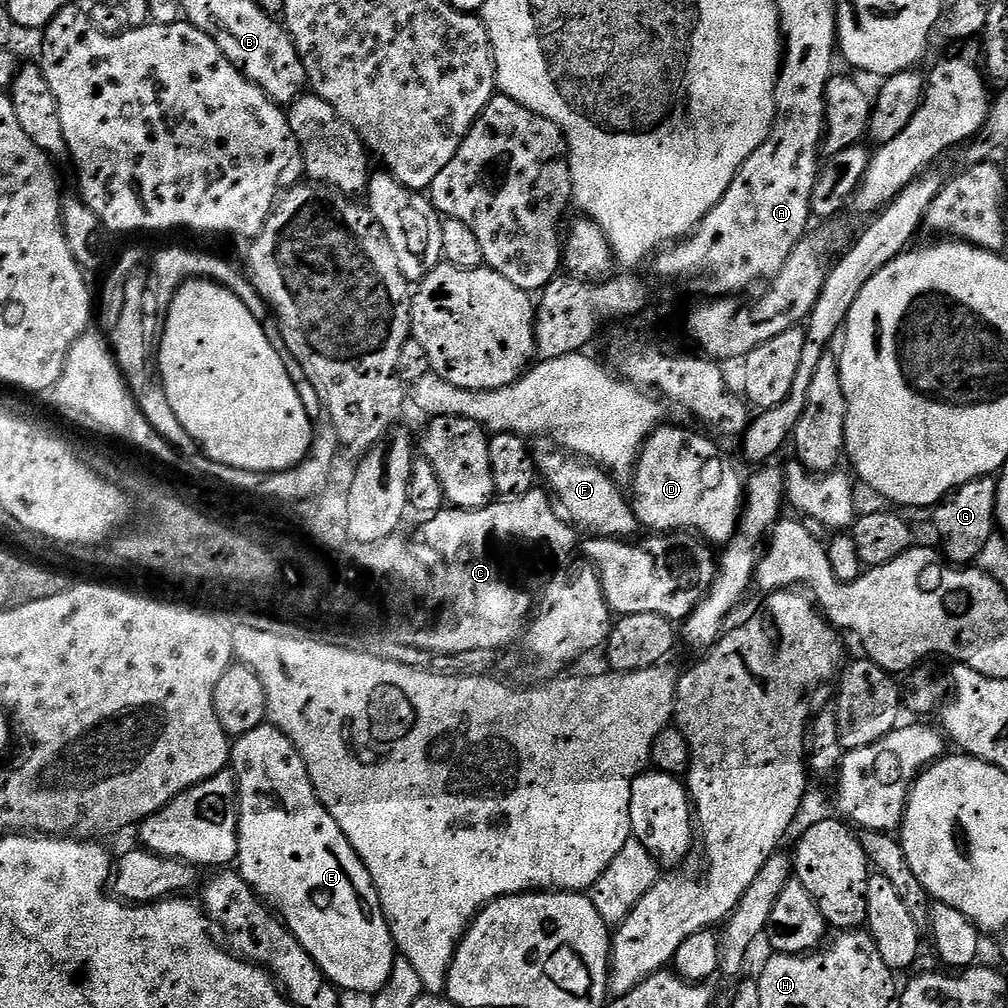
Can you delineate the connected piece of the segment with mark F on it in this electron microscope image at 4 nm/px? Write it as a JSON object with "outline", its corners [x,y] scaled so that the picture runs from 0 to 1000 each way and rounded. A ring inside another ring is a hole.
{"outline":[[[547,446],[534,456],[534,468],[544,481],[543,487],[558,505],[559,511],[576,529],[584,528],[584,533],[604,532],[606,536],[623,536],[633,528],[631,511],[624,493],[610,480],[612,477],[594,460],[568,452],[559,446]]]}

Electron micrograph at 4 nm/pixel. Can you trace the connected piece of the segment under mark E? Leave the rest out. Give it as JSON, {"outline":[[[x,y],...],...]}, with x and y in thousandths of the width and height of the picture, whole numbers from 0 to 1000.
{"outline":[[[259,720],[248,724],[248,728],[233,731],[232,737],[230,738],[228,762],[234,772],[236,805],[238,808],[236,819],[234,820],[234,826],[236,827],[236,847],[232,854],[238,870],[254,884],[255,889],[259,893],[265,895],[273,902],[277,912],[281,913],[284,920],[290,924],[292,931],[300,938],[300,942],[304,942],[304,946],[308,946],[310,953],[316,958],[319,966],[326,974],[332,976],[334,981],[358,983],[359,986],[365,986],[371,989],[373,985],[380,982],[383,978],[384,971],[387,970],[388,960],[391,958],[392,952],[395,949],[393,937],[389,934],[389,924],[381,910],[381,904],[375,891],[375,883],[371,879],[371,875],[367,871],[363,859],[355,851],[351,839],[347,839],[343,827],[339,827],[335,815],[331,815],[331,812],[325,807],[323,800],[319,800],[319,796],[313,791],[313,785],[308,776],[308,768],[304,764],[304,756],[300,756],[296,744],[290,739],[290,733],[273,720]]]}

